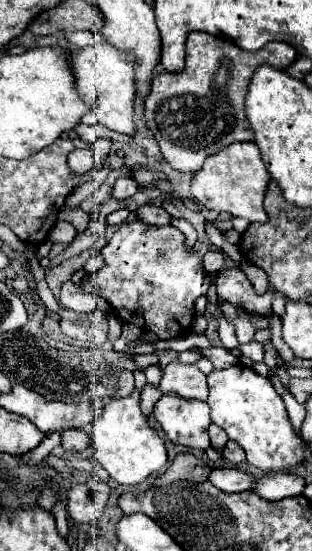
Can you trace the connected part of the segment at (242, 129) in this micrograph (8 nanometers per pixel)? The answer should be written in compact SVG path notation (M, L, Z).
M190 33L186 39L186 65L178 73L160 73L152 79L152 89L146 97L146 125L154 133L166 161L182 173L196 173L204 159L236 141L252 141L252 131L244 113L244 97L248 93L250 77L258 65L272 65L286 69L296 59L296 49L288 43L272 41L260 51L244 51L228 39L214 37L210 33Z

